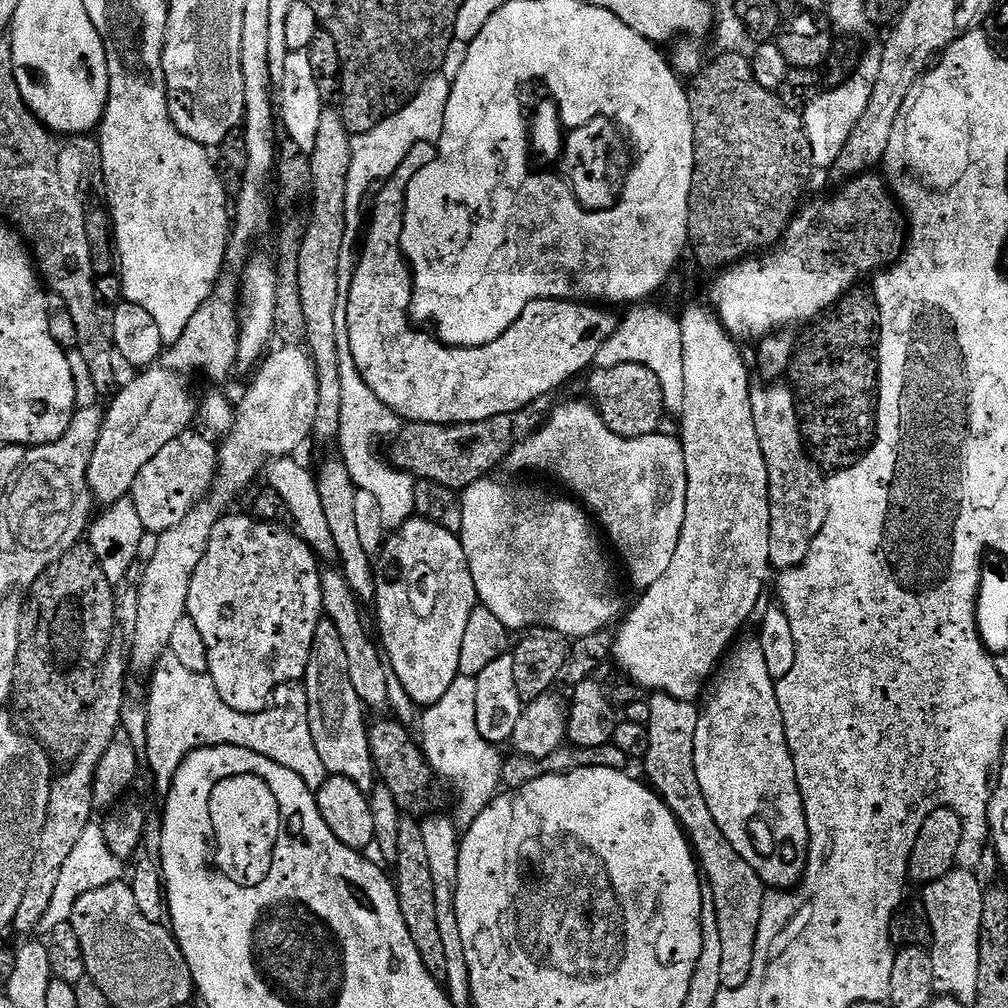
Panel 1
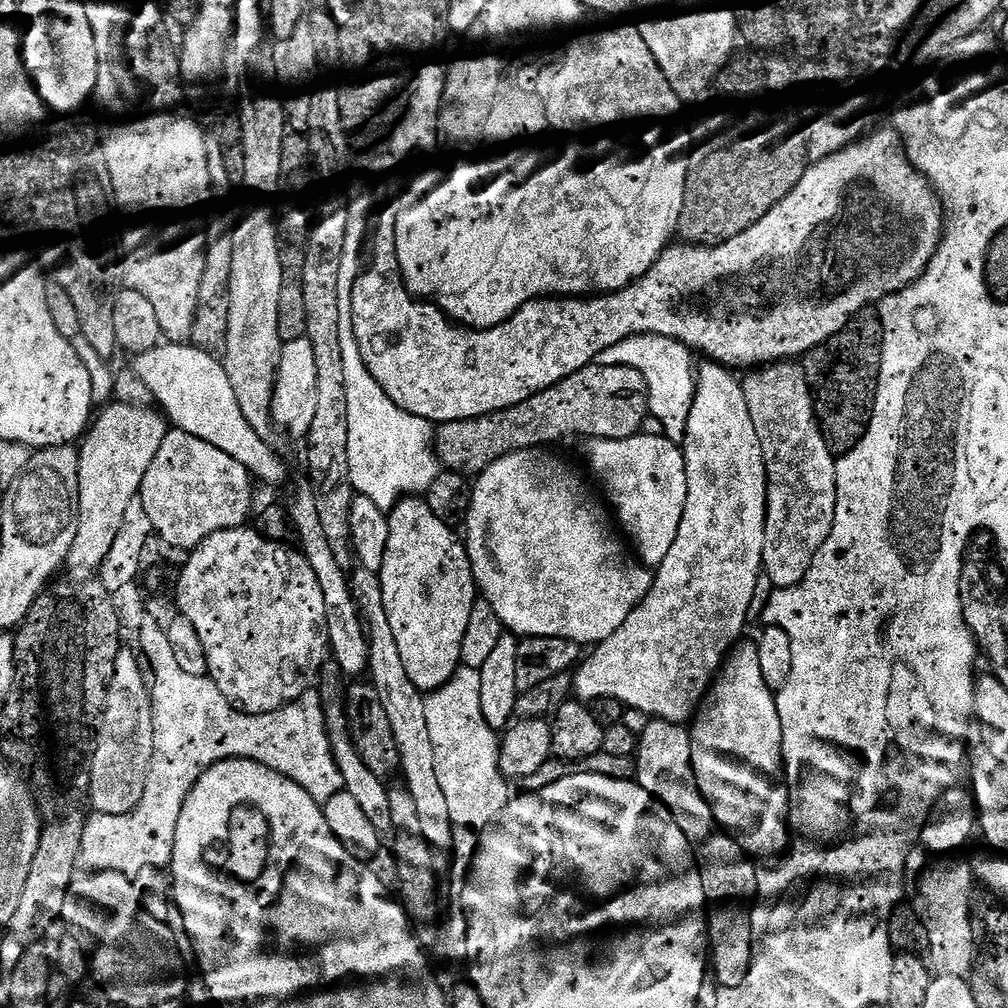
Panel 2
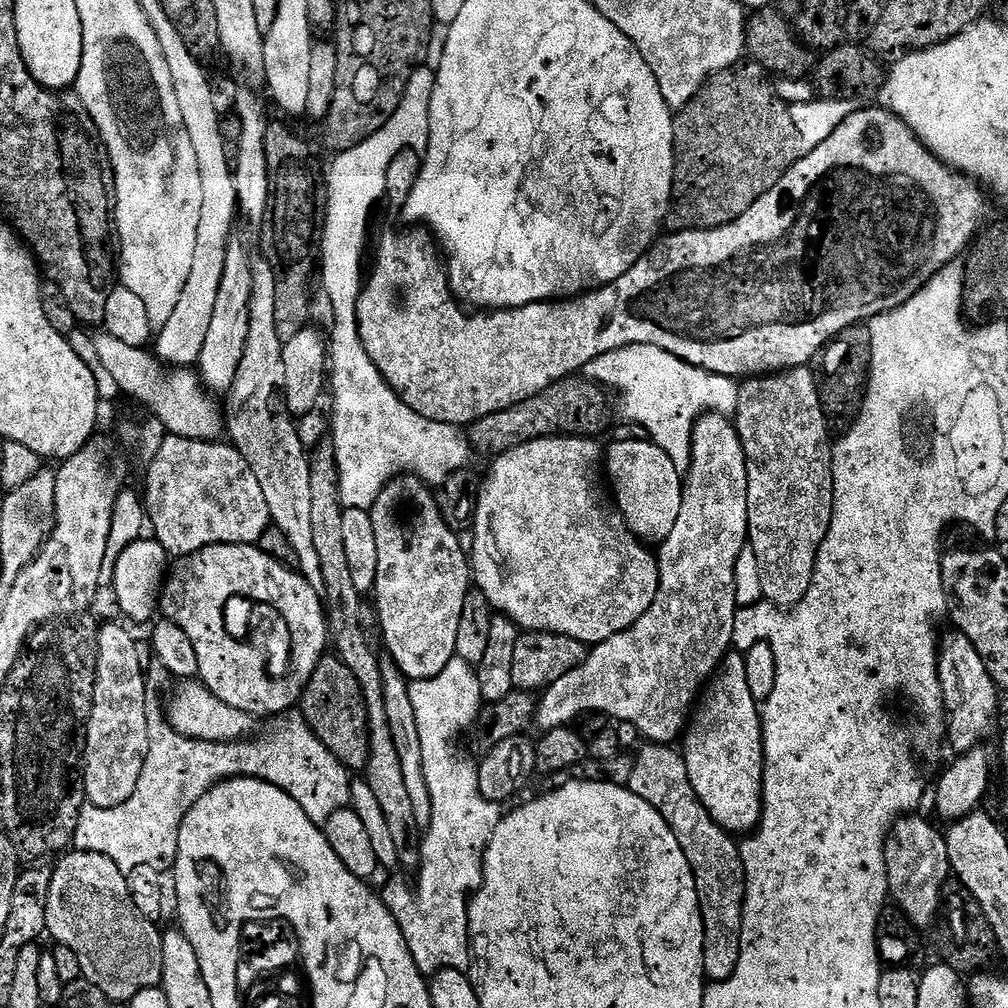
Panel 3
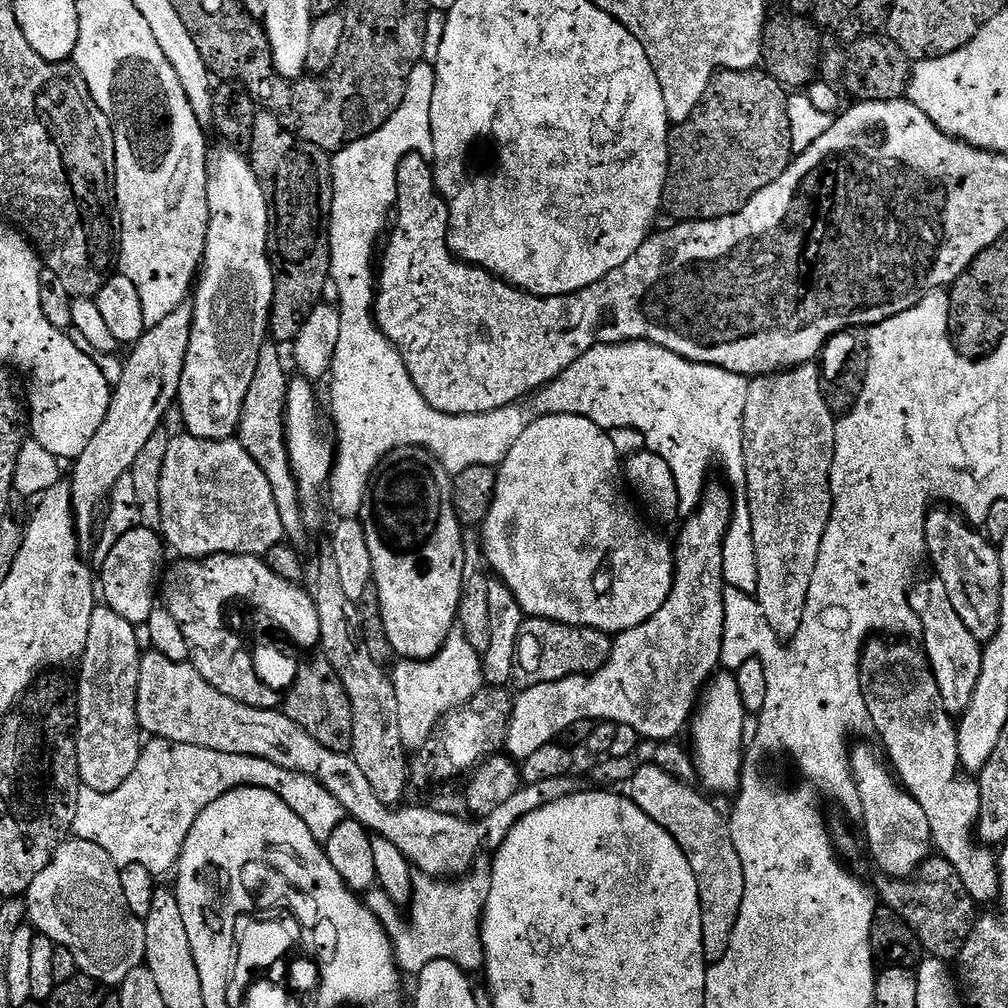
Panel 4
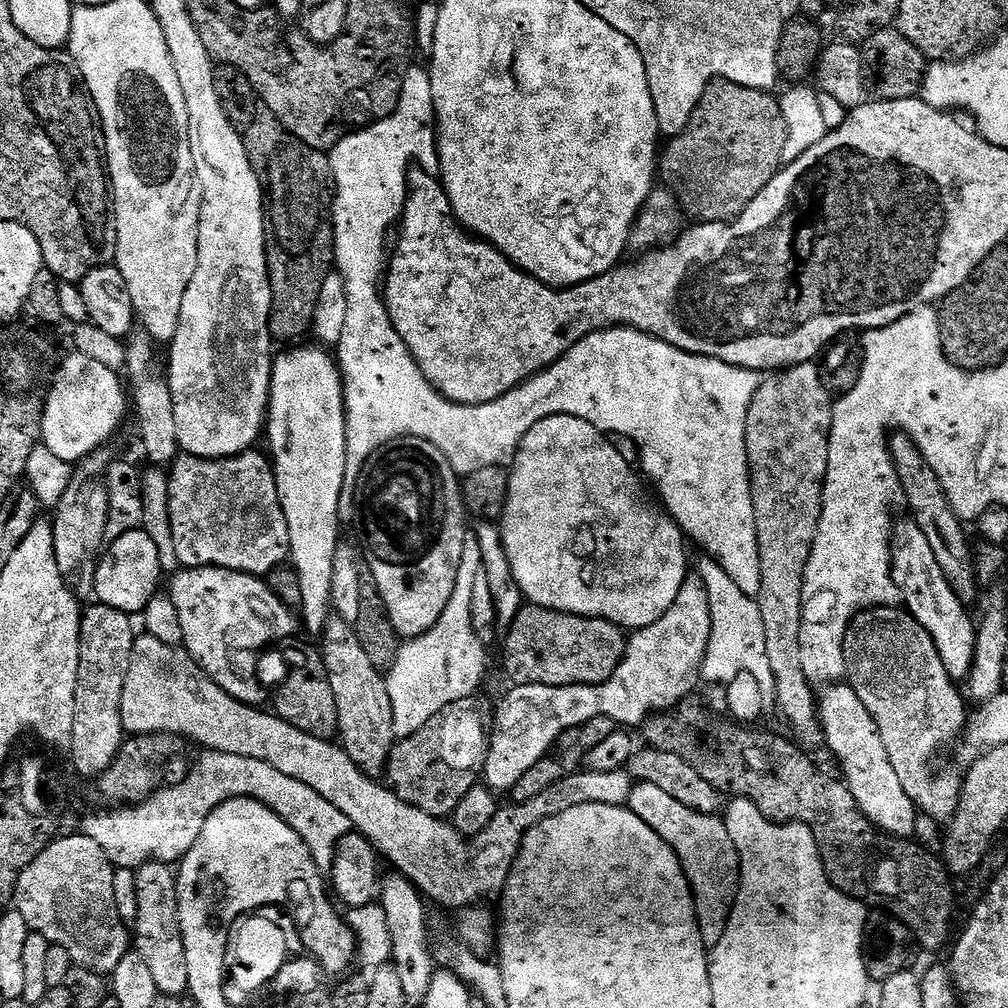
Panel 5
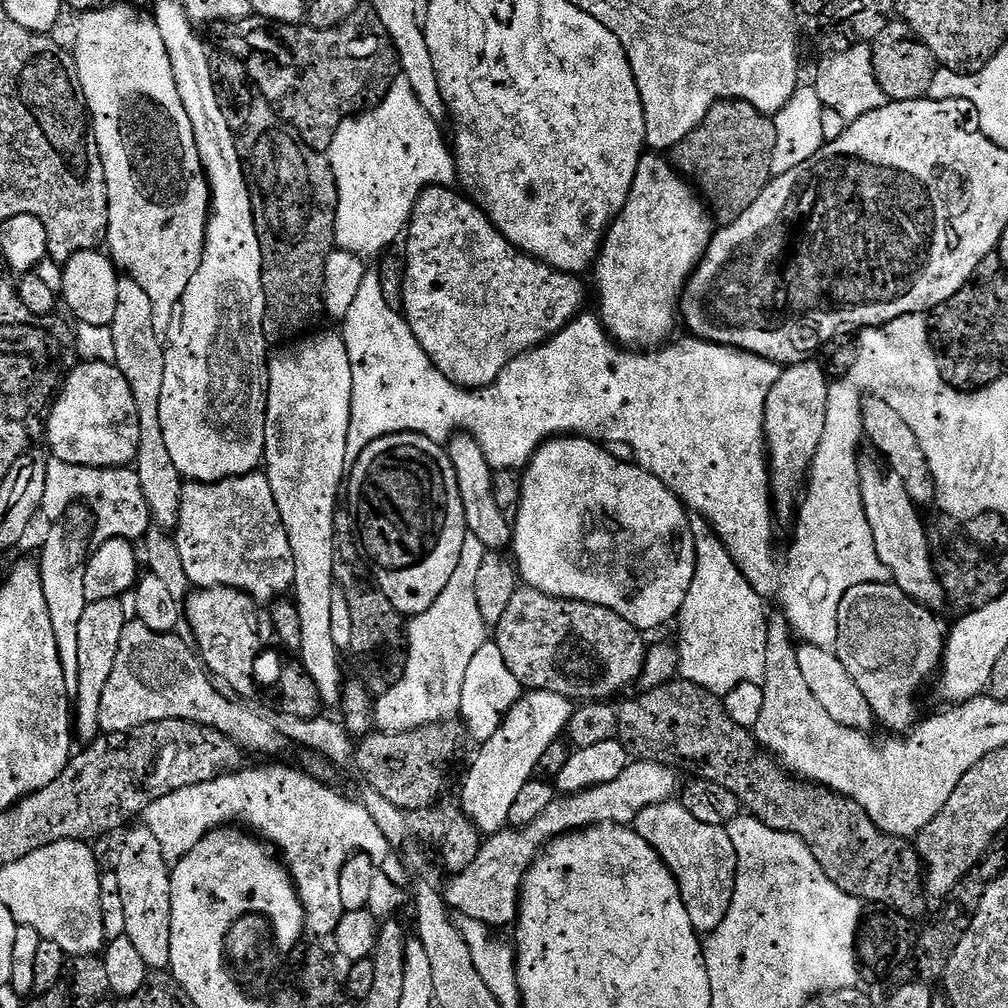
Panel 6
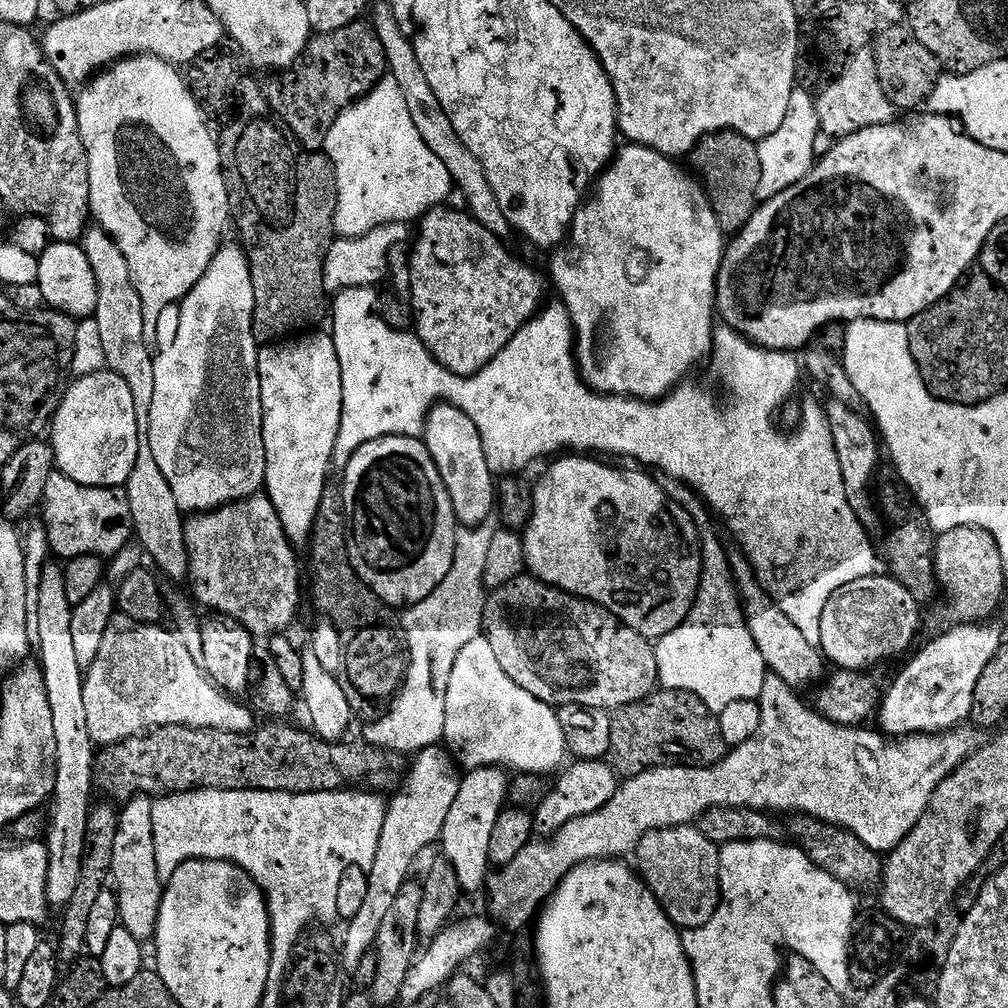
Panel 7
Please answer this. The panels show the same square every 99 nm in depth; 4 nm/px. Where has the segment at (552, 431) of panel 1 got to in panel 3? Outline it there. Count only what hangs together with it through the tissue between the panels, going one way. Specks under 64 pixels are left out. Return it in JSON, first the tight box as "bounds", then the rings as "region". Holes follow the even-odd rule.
{"bounds":[606,439,684,542],"region":[[[651,439],[620,440],[617,444],[607,445],[606,476],[610,481],[610,492],[617,508],[624,515],[636,536],[645,542],[662,542],[674,530],[678,513],[684,501],[684,480],[678,469],[677,461],[670,459],[666,450],[653,444]]]}

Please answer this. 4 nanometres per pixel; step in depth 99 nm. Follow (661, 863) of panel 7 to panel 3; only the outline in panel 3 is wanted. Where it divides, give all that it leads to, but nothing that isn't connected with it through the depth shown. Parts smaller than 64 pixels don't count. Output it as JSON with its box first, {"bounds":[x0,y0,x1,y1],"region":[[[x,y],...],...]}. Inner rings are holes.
{"bounds":[626,742,744,981],"region":[[[648,742],[645,748],[634,756],[636,765],[632,772],[627,773],[626,786],[634,794],[658,809],[666,822],[674,830],[682,850],[692,867],[692,873],[696,879],[696,889],[700,899],[700,913],[704,923],[704,974],[709,981],[728,980],[730,974],[738,966],[738,958],[742,950],[742,914],[744,913],[744,863],[740,857],[740,844],[737,843],[724,827],[719,824],[706,810],[706,806],[698,798],[694,786],[690,782],[690,774],[686,770],[686,762],[675,747]]]}

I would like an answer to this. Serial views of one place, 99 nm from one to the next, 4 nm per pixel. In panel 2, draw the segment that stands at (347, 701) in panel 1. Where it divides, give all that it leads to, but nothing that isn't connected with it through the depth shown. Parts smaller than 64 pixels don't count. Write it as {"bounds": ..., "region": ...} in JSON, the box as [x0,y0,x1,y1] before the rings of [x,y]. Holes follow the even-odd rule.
{"bounds":[319,666,392,834],"region":[[[332,666],[325,667],[322,672],[323,680],[319,685],[319,695],[323,697],[324,706],[324,725],[328,728],[329,744],[332,747],[332,754],[336,759],[336,766],[342,774],[344,791],[362,806],[362,811],[368,819],[374,830],[381,834],[388,834],[392,831],[390,822],[390,800],[388,798],[388,788],[385,781],[375,776],[373,771],[366,766],[362,758],[359,757],[358,750],[355,749],[354,742],[351,741],[351,735],[348,733],[348,720],[345,716],[345,697],[342,695],[342,686],[340,688],[341,677],[337,669]]]}

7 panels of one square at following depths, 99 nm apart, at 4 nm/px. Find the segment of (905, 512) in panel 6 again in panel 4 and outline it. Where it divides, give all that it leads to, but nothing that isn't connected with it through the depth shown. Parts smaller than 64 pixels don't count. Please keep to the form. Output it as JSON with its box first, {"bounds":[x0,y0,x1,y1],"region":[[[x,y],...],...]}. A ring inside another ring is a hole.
{"bounds":[908,574,982,714],"region":[[[935,574],[921,588],[909,587],[908,601],[920,623],[920,632],[924,636],[922,651],[927,656],[934,678],[940,687],[942,702],[946,710],[953,714],[963,714],[966,706],[970,706],[970,698],[974,694],[974,686],[978,686],[978,674],[982,674],[981,641],[966,630],[962,618],[954,610],[950,598],[946,594],[946,586]]]}

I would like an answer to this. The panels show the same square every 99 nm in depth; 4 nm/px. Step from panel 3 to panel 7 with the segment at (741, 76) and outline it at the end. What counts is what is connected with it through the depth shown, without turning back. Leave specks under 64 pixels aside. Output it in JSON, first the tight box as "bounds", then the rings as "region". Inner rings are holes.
{"bounds":[690,130,763,226],"region":[[[740,130],[710,132],[697,142],[690,153],[690,159],[696,163],[695,171],[706,181],[721,221],[728,226],[743,226],[756,213],[760,200],[759,183],[763,166],[757,141]]]}

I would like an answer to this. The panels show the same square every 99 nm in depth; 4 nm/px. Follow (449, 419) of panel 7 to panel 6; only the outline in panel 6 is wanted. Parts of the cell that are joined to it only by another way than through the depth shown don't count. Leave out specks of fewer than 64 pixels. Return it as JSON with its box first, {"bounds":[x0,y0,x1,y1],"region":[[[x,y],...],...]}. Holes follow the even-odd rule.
{"bounds":[446,434,514,552],"region":[[[457,434],[448,441],[446,451],[458,478],[458,494],[462,494],[462,510],[466,514],[468,534],[478,538],[487,551],[504,552],[512,543],[514,528],[509,520],[502,518],[502,510],[498,510],[492,481],[494,469],[486,462],[482,448],[473,436]]]}

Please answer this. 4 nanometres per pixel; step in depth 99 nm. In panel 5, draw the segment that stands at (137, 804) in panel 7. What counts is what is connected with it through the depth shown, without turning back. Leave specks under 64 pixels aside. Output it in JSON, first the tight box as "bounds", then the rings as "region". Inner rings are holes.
{"bounds":[134,860,188,996],"region":[[[156,860],[135,869],[136,876],[136,928],[134,924],[134,951],[146,961],[154,986],[162,996],[183,996],[188,992],[186,974],[186,946],[182,942],[178,894],[176,893],[177,873],[167,864]]]}

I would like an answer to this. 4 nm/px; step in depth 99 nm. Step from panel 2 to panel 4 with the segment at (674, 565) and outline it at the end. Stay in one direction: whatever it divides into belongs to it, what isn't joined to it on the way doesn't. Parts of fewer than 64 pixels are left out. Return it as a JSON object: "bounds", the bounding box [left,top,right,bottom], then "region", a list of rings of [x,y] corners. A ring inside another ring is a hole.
{"bounds":[504,483,734,762],"region":[[[709,483],[704,497],[691,516],[683,521],[680,537],[674,540],[676,569],[672,589],[662,602],[662,610],[654,614],[642,626],[619,633],[612,641],[610,658],[596,672],[586,676],[571,676],[558,682],[546,682],[533,688],[523,689],[512,701],[512,717],[508,737],[504,742],[507,755],[517,762],[530,758],[530,754],[542,750],[542,746],[553,743],[567,733],[574,722],[590,720],[611,722],[617,726],[625,724],[635,730],[637,737],[648,742],[672,742],[680,731],[689,727],[695,712],[698,697],[705,684],[721,667],[720,655],[723,642],[723,596],[725,590],[722,570],[722,546],[726,530],[732,521],[734,496],[723,483]]]}

